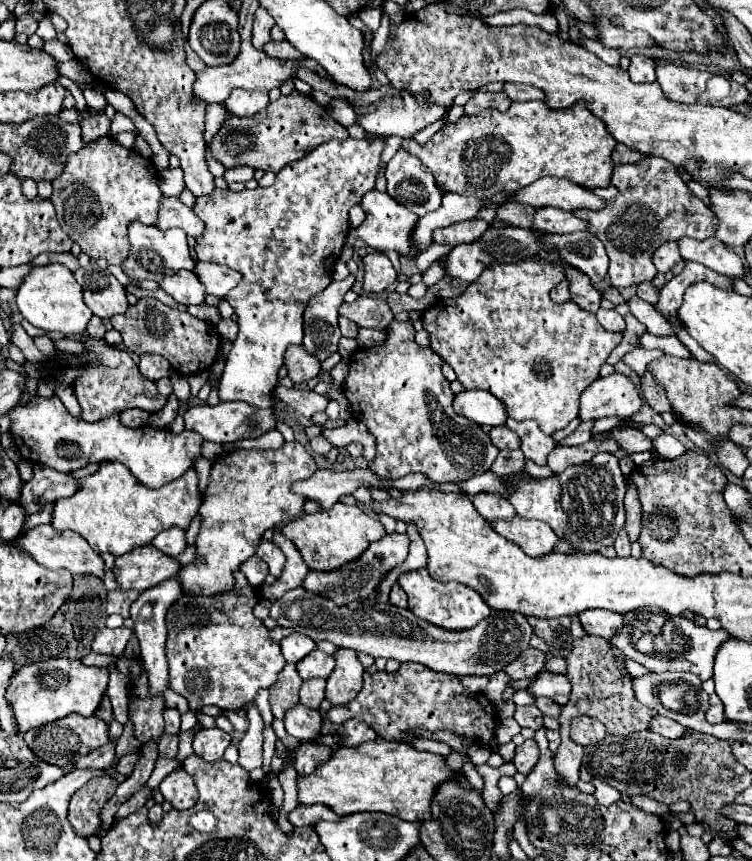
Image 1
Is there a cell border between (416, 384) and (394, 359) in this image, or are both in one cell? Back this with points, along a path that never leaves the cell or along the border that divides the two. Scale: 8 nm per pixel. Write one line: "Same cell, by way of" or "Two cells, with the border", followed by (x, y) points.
Same cell, by way of (416, 383)

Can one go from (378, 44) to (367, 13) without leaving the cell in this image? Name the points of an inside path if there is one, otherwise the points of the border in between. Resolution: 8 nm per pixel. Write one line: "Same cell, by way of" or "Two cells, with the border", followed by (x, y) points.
Two cells, with the border (372, 40), (374, 39), (374, 35), (381, 24), (383, 12)

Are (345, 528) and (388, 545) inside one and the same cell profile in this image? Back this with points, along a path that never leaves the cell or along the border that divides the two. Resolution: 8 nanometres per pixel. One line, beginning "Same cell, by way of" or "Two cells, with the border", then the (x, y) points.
Two cells, with the border (310, 569), (320, 571), (336, 570), (347, 564), (347, 562), (358, 558), (373, 542), (377, 542), (386, 534)

